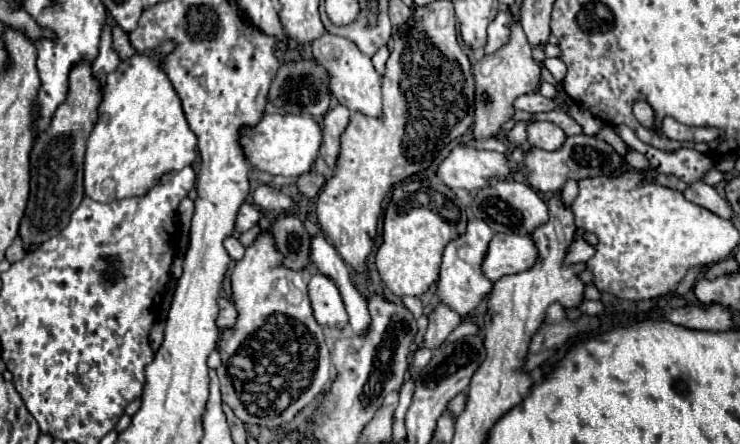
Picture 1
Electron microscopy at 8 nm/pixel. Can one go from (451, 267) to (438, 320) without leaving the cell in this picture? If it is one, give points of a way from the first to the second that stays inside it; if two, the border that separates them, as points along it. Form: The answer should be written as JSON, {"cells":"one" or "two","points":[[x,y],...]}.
{"cells":"two","points":[[429,317],[440,304],[443,304],[456,311],[464,319]]}

